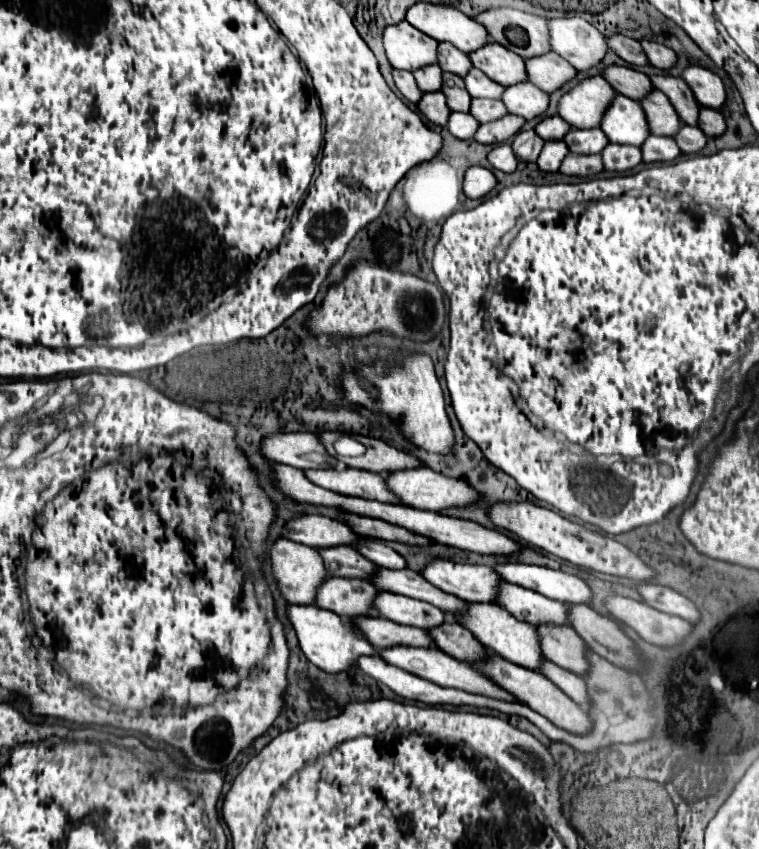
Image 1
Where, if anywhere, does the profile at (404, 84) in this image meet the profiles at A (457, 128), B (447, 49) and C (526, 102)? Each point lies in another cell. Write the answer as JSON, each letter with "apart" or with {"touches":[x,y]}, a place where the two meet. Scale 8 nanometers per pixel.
{"A":"apart","B":"apart","C":"apart"}

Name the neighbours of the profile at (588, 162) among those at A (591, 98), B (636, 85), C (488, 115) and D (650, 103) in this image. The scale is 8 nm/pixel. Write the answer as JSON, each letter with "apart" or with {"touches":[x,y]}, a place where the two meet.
{"A":"apart","B":"apart","C":"apart","D":"apart"}

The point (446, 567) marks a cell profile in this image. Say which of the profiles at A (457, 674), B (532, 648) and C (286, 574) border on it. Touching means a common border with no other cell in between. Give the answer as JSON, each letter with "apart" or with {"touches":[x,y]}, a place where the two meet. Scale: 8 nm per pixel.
{"A":"apart","B":{"touches":[479,601]},"C":"apart"}

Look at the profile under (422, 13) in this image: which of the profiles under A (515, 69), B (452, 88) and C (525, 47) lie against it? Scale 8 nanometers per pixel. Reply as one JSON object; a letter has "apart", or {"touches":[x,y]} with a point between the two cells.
{"A":{"touches":[478,47]},"B":"apart","C":{"touches":[481,26]}}

